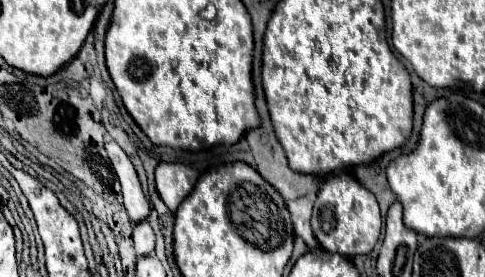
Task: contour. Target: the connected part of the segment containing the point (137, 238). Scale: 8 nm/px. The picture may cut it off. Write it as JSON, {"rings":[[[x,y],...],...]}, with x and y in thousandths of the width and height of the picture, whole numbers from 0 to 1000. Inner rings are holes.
{"rings":[[[291,798],[274,827],[274,870],[278,870],[278,906],[282,928],[311,921],[320,899],[320,841],[303,798]]]}

